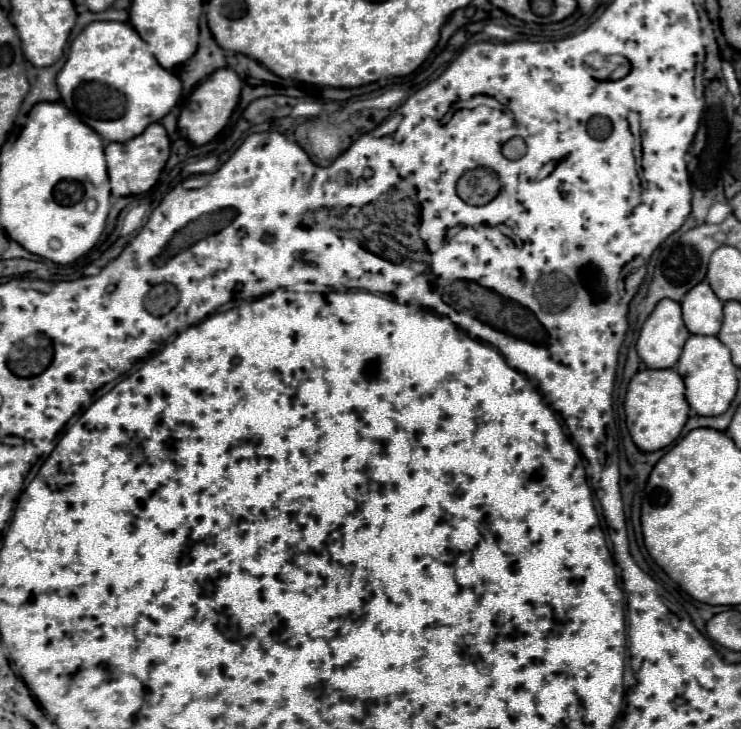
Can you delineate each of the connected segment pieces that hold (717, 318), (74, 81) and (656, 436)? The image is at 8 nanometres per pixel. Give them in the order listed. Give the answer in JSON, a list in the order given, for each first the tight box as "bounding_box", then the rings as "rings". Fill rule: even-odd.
[{"bounding_box":[680,281,723,335],"rings":[[[703,281],[680,302],[683,321],[693,335],[717,335],[723,321],[723,303]]]},{"bounding_box":[57,21,193,143],"rings":[[[95,21],[79,33],[79,37],[69,47],[69,57],[61,73],[57,75],[57,87],[63,105],[75,117],[85,121],[105,141],[119,141],[119,143],[141,135],[147,125],[161,121],[173,107],[176,107],[176,103],[181,103],[181,111],[185,109],[185,105],[193,105],[189,101],[186,103],[179,101],[181,81],[173,73],[157,65],[157,59],[153,57],[153,53],[149,53],[149,45],[141,41],[137,31],[129,23],[119,21]]]},{"bounding_box":[625,369,689,453],"rings":[[[641,369],[627,387],[625,415],[633,443],[641,451],[651,453],[669,447],[681,435],[689,419],[689,403],[685,401],[681,375],[675,369]]]}]

